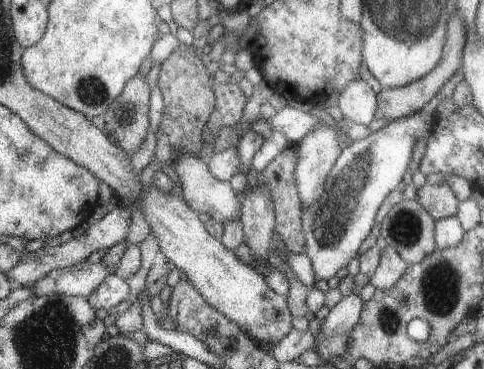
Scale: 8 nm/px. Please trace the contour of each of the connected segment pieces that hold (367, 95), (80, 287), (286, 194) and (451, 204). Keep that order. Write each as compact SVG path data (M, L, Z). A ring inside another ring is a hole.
M357 78L345 88L338 99L340 112L345 119L365 127L376 120L379 96L369 86L369 82Z
M85 260L71 267L53 270L33 286L33 294L37 297L54 293L89 298L105 281L110 271L101 262L90 264Z
M289 142L285 154L278 154L277 158L267 166L267 170L263 172L265 182L267 186L271 186L271 194L273 194L273 200L275 200L275 206L277 206L277 224L276 233L280 236L281 246L283 249L290 253L306 253L306 237L304 234L302 215L304 210L301 210L301 198L297 194L297 184L295 184L295 165L299 162L299 149L302 146L295 144L295 142ZM281 170L291 170L291 174L287 176L281 176L283 172Z
M446 184L423 186L418 191L417 199L435 216L436 220L457 216L462 204Z

